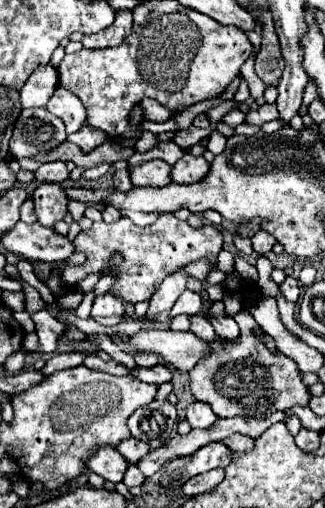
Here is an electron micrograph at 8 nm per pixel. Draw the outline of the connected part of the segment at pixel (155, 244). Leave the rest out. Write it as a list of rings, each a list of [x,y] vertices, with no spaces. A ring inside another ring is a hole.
[[[163,214],[159,216],[159,220],[147,228],[139,228],[137,224],[133,224],[131,220],[127,218],[119,218],[117,222],[113,224],[107,224],[107,222],[95,222],[89,230],[85,232],[79,232],[79,236],[73,240],[77,252],[85,252],[87,254],[87,262],[83,266],[67,266],[61,274],[61,284],[63,288],[67,290],[77,290],[79,288],[79,282],[85,280],[91,272],[99,272],[103,270],[103,274],[115,274],[117,276],[117,282],[113,284],[111,292],[115,292],[121,300],[125,302],[143,302],[143,300],[149,300],[155,292],[155,288],[159,288],[159,284],[169,276],[169,272],[175,272],[175,268],[183,268],[183,264],[191,264],[195,260],[201,260],[201,258],[209,258],[209,260],[215,260],[219,250],[223,248],[223,236],[219,232],[217,226],[213,224],[205,224],[201,228],[191,228],[187,222],[183,220],[177,220],[173,214]],[[113,252],[123,252],[125,260],[119,264],[119,266],[109,266],[109,258]]]

